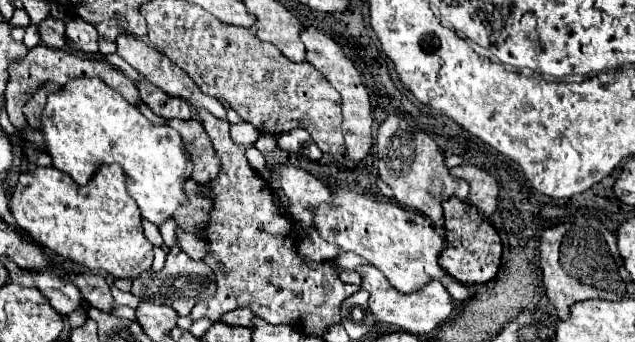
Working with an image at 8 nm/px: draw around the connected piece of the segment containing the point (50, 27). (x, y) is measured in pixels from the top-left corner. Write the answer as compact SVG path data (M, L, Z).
M52 16L46 18L40 24L40 38L42 38L42 44L46 44L48 48L64 48L64 44L66 44L64 22L56 20Z

